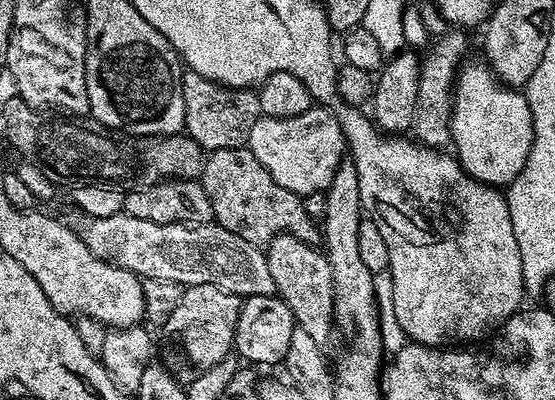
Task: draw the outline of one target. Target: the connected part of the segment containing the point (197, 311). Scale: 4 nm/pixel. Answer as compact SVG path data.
M188 285L183 298L179 298L179 306L175 306L171 318L167 318L163 326L163 332L169 335L170 346L182 352L194 370L204 370L230 359L234 351L233 339L242 301L240 296L219 290L219 286Z

